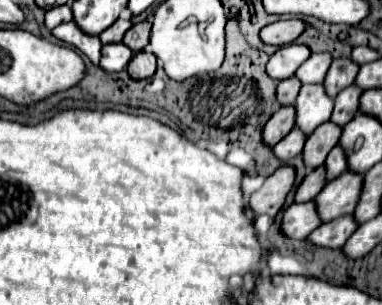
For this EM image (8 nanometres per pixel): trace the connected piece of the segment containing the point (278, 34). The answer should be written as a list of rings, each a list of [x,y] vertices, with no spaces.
[[[293,18],[293,20],[269,24],[267,28],[263,28],[261,38],[267,44],[291,44],[303,34],[303,30],[307,30],[307,24],[303,20]]]

